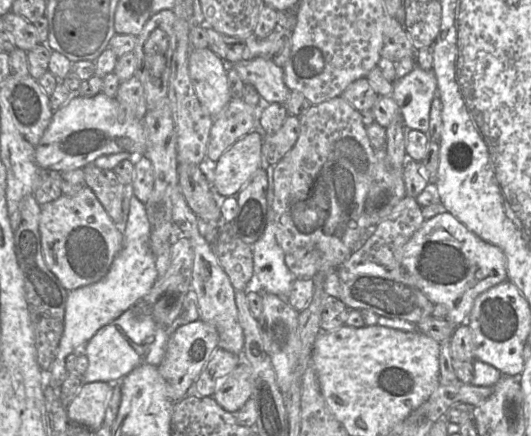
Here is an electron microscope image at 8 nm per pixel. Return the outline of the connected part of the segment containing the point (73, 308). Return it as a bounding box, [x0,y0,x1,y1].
[45,185,159,389]

